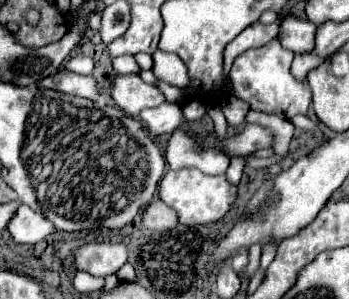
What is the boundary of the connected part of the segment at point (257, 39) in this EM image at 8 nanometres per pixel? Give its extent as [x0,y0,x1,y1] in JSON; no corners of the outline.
[224,22,278,77]

